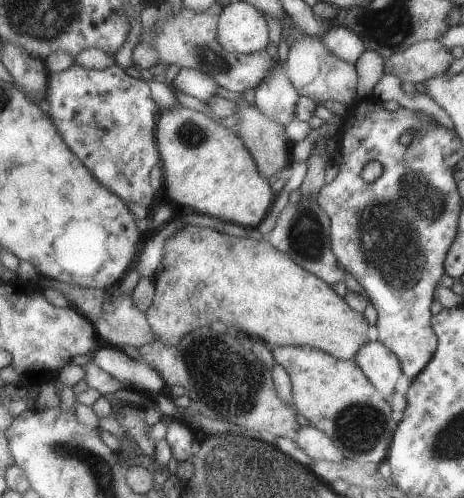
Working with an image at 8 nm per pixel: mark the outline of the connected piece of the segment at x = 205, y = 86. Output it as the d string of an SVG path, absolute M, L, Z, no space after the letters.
M181 68L171 85L176 92L192 95L201 102L213 99L213 95L217 96L217 90L221 87L213 79L213 75L208 76L207 73L203 73L203 70L191 68Z

